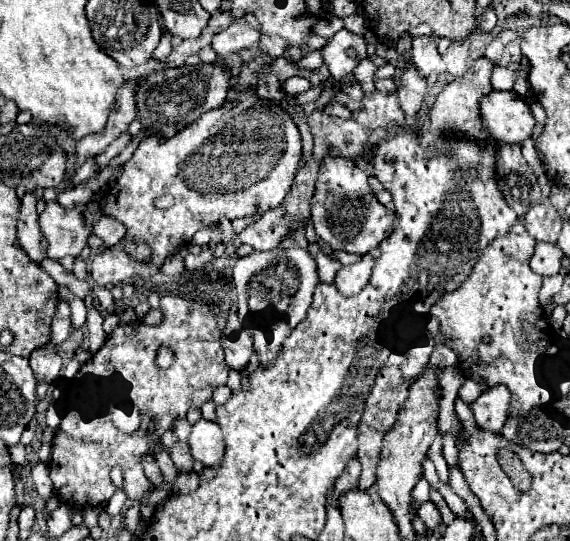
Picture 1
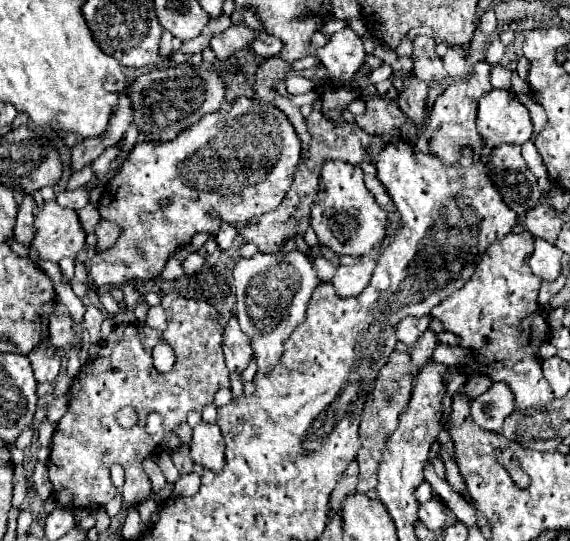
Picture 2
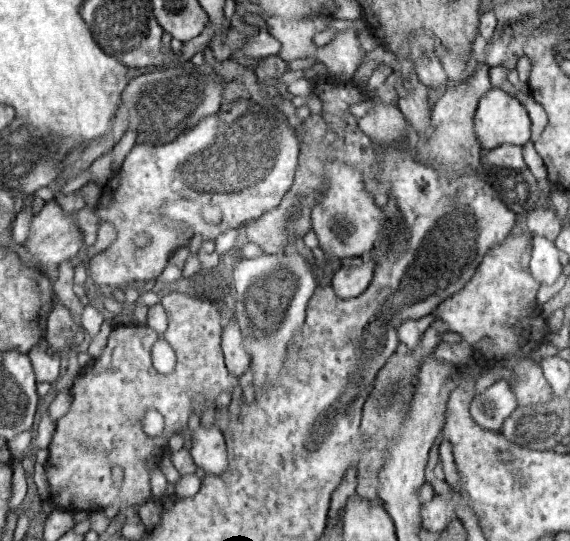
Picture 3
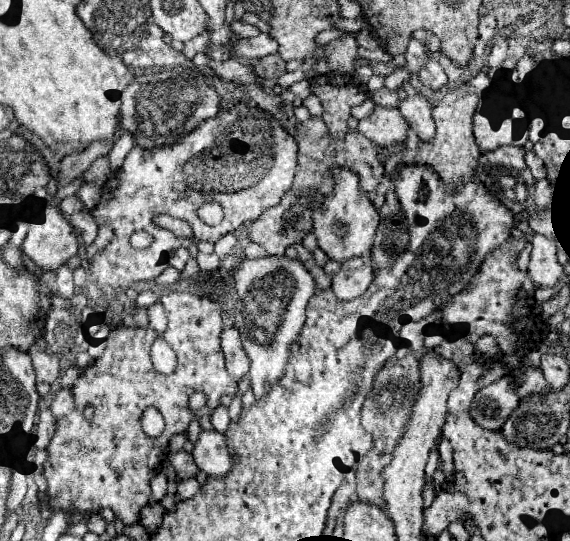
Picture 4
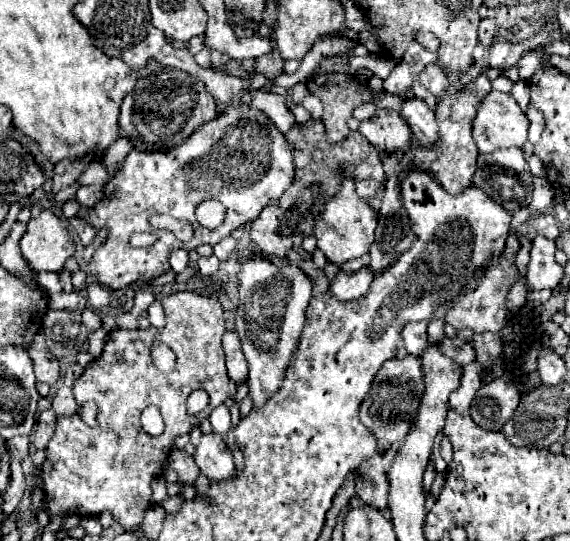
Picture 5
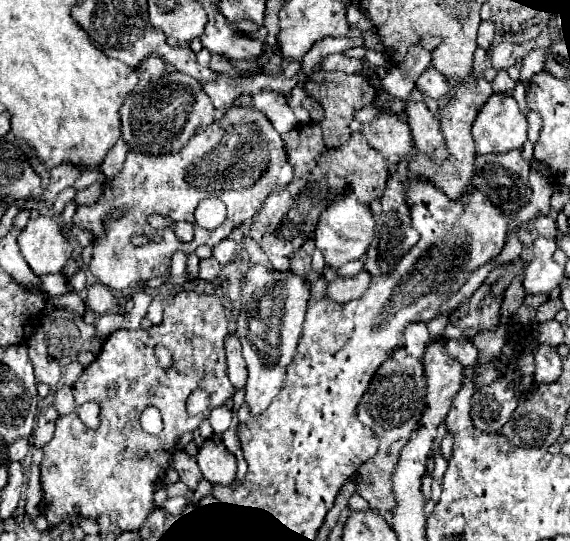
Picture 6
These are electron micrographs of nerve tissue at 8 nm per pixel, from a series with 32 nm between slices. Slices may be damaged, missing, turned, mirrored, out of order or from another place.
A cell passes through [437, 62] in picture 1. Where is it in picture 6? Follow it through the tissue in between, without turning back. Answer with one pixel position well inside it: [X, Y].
[432, 83]

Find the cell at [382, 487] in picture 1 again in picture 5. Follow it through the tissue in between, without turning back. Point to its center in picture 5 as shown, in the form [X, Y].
[406, 497]

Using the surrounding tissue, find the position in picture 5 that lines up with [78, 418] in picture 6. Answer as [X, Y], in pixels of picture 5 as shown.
[78, 418]

